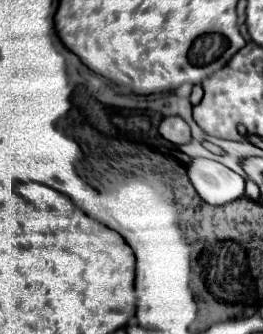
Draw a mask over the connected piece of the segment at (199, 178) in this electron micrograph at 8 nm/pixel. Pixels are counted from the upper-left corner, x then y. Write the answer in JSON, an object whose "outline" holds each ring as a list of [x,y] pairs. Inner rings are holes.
{"outline":[[[193,159],[187,165],[187,177],[209,205],[225,205],[245,193],[245,179],[211,159]]]}

